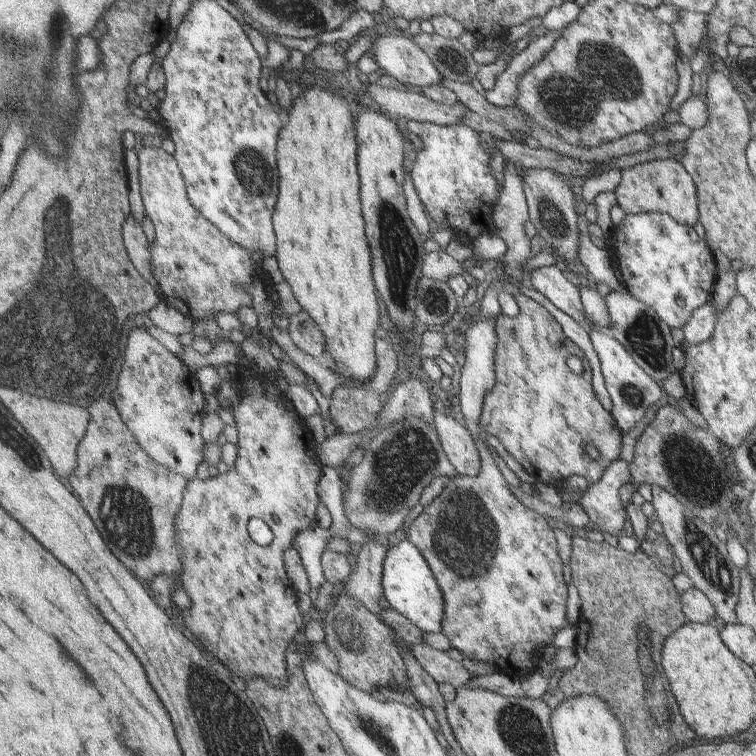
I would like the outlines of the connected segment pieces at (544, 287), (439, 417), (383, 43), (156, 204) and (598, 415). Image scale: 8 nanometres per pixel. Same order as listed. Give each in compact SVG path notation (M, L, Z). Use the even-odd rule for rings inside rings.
M555 265L539 267L528 275L534 289L541 292L551 304L554 304L561 312L565 312L585 332L589 333L593 330L583 311L578 288L566 280Z
M433 411L433 427L452 467L459 475L474 477L481 470L481 456L467 430L463 430L451 415Z
M406 32L382 35L372 41L367 51L373 53L379 68L403 85L424 89L441 83L436 66Z
M150 145L139 150L137 156L140 195L142 198L144 214L150 218L154 228L154 237L152 238L150 245L148 245L150 256L150 276L156 282L160 296L163 298L163 302L167 306L172 306L175 310L177 310L177 312L180 312L183 316L186 316L187 322L192 322L191 326L193 327L197 320L209 320L213 315L219 314L219 312L229 312L229 314L235 315L239 307L251 307L251 282L255 282L256 275L263 281L263 283L266 283L267 286L269 286L269 290L273 288L273 284L270 284L267 278L263 275L263 271L260 267L261 262L258 264L258 270L253 269L253 266L251 266L251 253L248 250L245 250L242 246L239 246L239 243L233 242L230 238L227 238L227 235L224 235L222 231L214 225L214 223L211 223L208 219L203 218L203 215L199 214L199 211L195 210L195 207L192 206L191 202L189 202L186 194L186 179L182 177L181 168L178 166L175 155L173 156L173 154L167 154L167 152L161 149L161 147L152 147Z
M529 297L520 298L527 304L522 304L518 316L494 317L494 355L493 370L495 384L483 395L478 424L482 432L495 435L502 445L536 481L546 486L558 486L565 478L583 476L590 485L599 480L610 468L611 464L623 458L623 430L615 422L611 410L603 406L603 398L599 398L599 390L595 390L595 374L591 374L589 363L575 344L571 343L561 331L559 324L549 316L543 306L533 304ZM573 354L582 362L582 373L574 374L569 370L565 360ZM585 444L593 444L598 456L594 460L587 454Z

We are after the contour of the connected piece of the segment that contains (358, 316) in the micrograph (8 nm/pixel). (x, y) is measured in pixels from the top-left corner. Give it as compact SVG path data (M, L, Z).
M316 86L307 87L293 100L285 116L287 122L279 129L276 140L278 191L271 215L278 269L302 310L321 327L326 351L334 361L331 372L364 383L375 370L373 332L379 322L379 310L373 290L372 256L363 234L357 192L353 118L344 98Z

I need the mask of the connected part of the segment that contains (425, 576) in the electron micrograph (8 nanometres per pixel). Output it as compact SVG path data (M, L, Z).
M407 540L387 549L382 562L382 596L383 600L395 611L414 624L423 632L440 632L440 620L443 614L441 591L418 548L411 546Z

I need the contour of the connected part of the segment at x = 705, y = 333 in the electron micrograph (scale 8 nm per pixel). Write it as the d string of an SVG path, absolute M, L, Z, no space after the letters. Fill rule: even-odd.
M706 302L699 310L695 309L693 316L682 326L683 344L691 346L707 340L713 332L717 317L718 313L712 302Z

